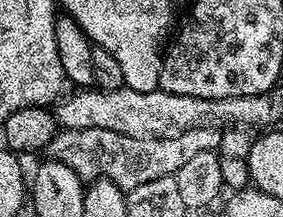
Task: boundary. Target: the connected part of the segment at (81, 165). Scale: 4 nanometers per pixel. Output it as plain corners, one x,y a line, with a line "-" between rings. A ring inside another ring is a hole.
205,126
173,136
131,136
118,134
118,130
65,128
57,131
48,144
46,156
49,160
61,160
85,182
109,180
127,194
146,182
154,182
154,178
175,176
188,159
198,158
198,154
216,152
220,144
219,130
216,126

